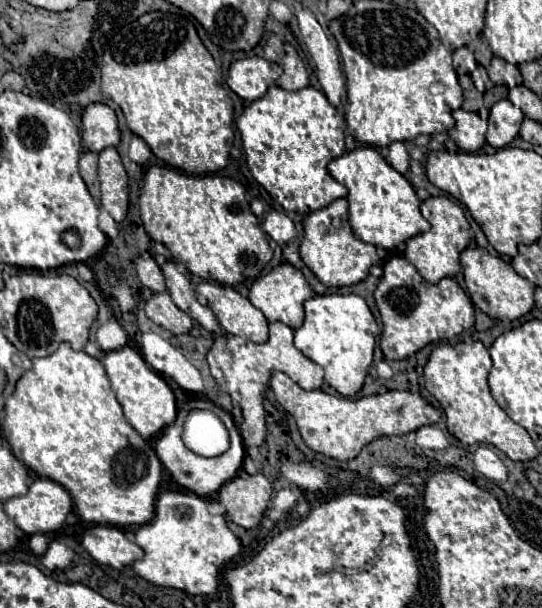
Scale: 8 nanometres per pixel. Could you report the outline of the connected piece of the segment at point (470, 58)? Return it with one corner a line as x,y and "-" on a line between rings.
463,46
453,52
453,67
459,76
471,74
478,65
475,55
467,46

